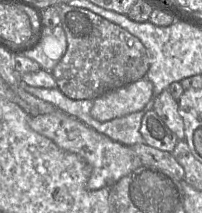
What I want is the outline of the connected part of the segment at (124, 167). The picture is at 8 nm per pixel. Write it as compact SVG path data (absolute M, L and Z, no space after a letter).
M62 110L30 117L29 125L32 130L53 141L60 149L76 154L87 162L90 167L87 182L89 190L112 186L122 177L143 165L131 147L112 140Z

